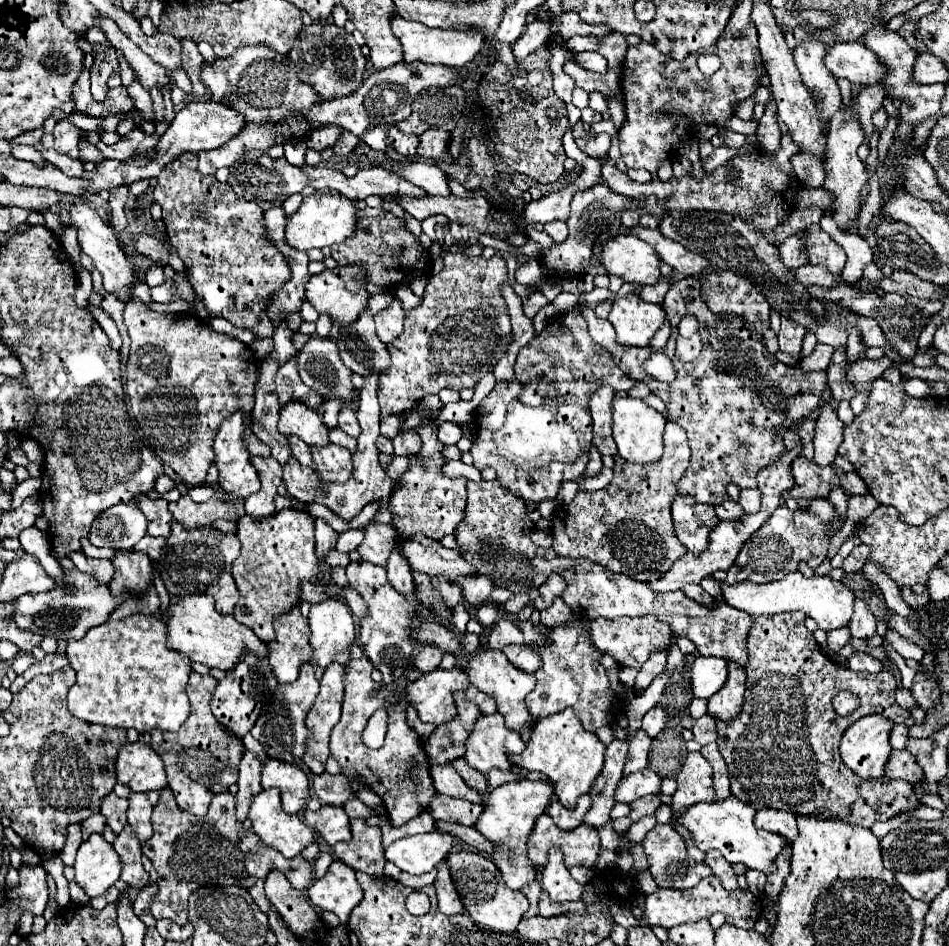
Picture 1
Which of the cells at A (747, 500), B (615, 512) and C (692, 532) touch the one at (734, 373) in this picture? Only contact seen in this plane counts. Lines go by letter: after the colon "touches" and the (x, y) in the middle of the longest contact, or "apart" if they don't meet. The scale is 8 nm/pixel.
A: touches (749, 487)
B: touches (690, 452)
C: touches (696, 500)

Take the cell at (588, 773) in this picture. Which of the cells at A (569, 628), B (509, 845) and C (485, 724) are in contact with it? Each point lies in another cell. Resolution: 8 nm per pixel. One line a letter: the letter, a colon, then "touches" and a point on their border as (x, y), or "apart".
A: touches (574, 714)
B: touches (551, 789)
C: touches (514, 753)

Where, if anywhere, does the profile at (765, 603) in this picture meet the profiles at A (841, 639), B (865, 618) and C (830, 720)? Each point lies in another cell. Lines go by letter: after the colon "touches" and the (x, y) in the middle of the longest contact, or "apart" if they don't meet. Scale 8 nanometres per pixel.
A: touches (837, 628)
B: touches (852, 610)
C: touches (783, 612)

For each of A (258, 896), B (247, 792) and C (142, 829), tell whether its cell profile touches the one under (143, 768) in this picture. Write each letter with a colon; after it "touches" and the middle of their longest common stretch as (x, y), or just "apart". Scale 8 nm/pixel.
A: apart
B: apart
C: touches (138, 791)

